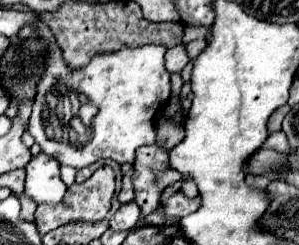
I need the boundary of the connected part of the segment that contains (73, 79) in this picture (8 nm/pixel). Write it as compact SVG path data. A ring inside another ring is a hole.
M35 23L37 25L37 35L41 39L49 41L49 57L45 63L45 73L39 81L39 91L35 97L33 113L29 117L29 133L35 137L39 143L41 151L59 159L61 165L71 165L75 169L83 169L97 159L113 159L117 163L133 163L135 161L135 151L141 145L155 143L155 113L165 105L165 101L171 95L171 81L169 81L169 71L165 69L163 57L165 57L165 47L163 45L143 45L137 49L121 49L111 55L97 55L85 65L83 69L69 69L63 63L63 55L57 47L57 43L51 43L53 33L45 23ZM91 81L91 85L89 85ZM65 85L71 91L83 93L93 105L97 105L97 115L93 117L91 123L91 139L93 145L71 145L65 141L55 141L47 137L45 133L45 123L43 123L43 111L45 111L45 95L57 87Z

